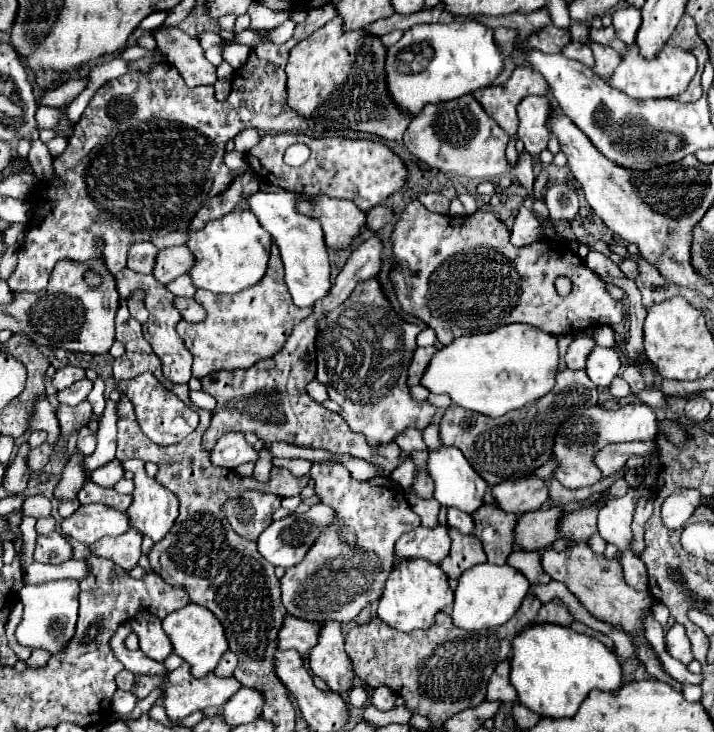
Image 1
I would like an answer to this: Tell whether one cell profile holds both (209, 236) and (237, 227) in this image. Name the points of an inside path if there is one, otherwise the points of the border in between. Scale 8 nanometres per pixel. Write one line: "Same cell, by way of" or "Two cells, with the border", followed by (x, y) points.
Same cell, by way of (219, 236)

